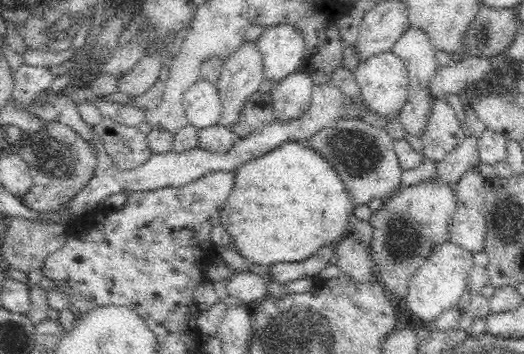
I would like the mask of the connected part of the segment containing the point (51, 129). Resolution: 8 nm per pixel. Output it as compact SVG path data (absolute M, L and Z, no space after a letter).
M49 121L40 131L33 133L22 133L20 154L23 161L30 169L30 176L34 180L31 191L21 197L25 206L44 213L60 213L61 223L67 225L75 217L69 214L63 207L79 193L89 179L93 177L94 167L97 167L96 148L93 148L87 140L81 138L73 128L60 123Z

